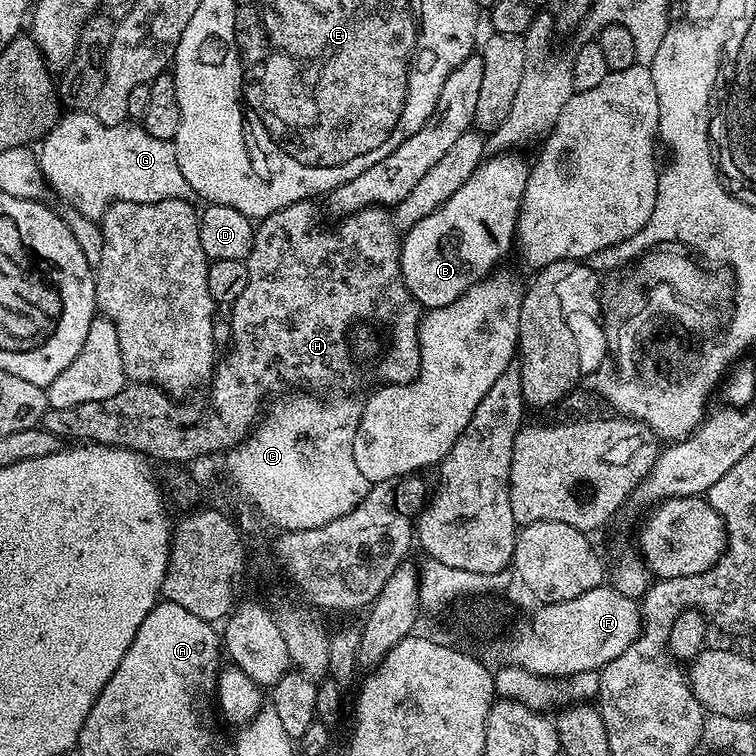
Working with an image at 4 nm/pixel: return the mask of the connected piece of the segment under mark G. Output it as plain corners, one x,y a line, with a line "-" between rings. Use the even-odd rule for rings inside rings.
92,110
65,111
55,126
39,141
38,159
47,187
51,190
53,188
58,195
65,196
76,207
74,209
79,215
92,221
99,221
104,211
117,200
153,204
163,200
182,200
190,192
186,178
182,178
173,141
146,134
143,126
136,122
104,125

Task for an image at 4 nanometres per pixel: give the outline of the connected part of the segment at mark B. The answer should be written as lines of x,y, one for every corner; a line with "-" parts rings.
512,155
485,159
439,210
403,233
400,279
421,309
450,306
478,281
487,280
501,267
500,259
513,251
530,164

